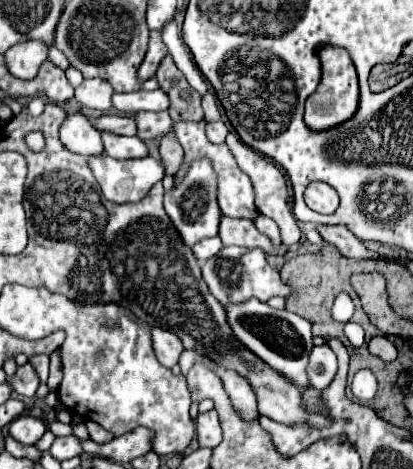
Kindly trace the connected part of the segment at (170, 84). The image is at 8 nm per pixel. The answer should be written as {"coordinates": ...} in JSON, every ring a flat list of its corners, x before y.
{"coordinates":[[167,55,161,61,155,77,161,83,161,89,165,89,165,93,171,97,169,115,173,121,201,121,203,119,201,95,187,83,183,73,173,63,171,55]]}

